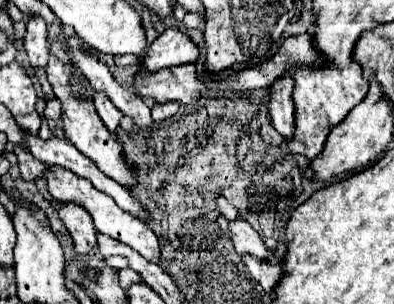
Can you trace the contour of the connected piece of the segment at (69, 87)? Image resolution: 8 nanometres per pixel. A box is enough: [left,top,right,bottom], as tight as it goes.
[46,57,138,187]

